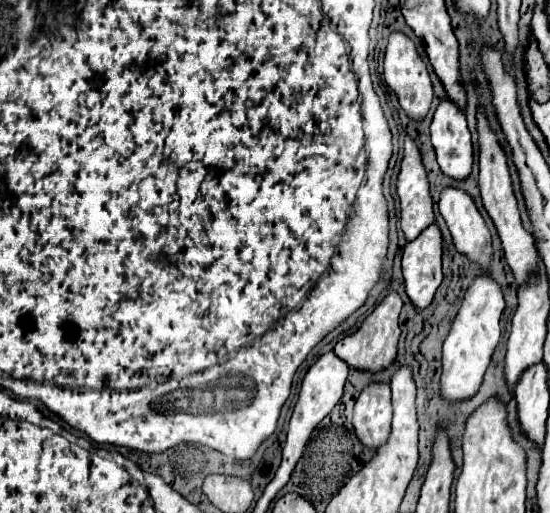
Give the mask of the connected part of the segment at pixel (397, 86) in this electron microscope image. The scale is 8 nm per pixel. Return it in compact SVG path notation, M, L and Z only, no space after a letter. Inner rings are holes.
M399 30L389 34L389 42L387 42L387 50L385 50L385 72L383 72L383 78L385 78L387 86L397 94L401 108L413 120L423 120L425 114L429 112L429 106L431 106L431 100L433 100L433 88L431 88L427 64L419 56L413 40L409 36L405 36L403 32L399 32Z

